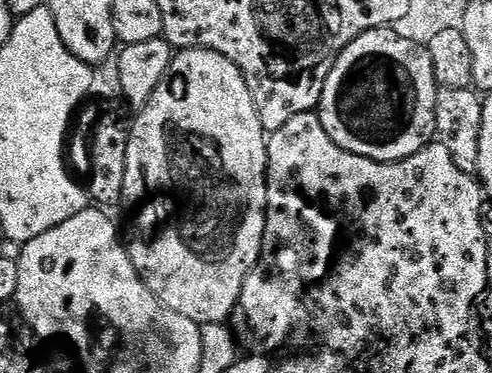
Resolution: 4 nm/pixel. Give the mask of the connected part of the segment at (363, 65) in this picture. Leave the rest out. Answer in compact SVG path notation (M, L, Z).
M390 27L370 29L366 33L361 33L355 41L351 41L350 46L336 59L336 63L324 83L324 91L316 112L318 118L322 121L324 131L328 131L330 138L340 147L344 147L344 151L352 151L356 155L367 157L373 161L403 161L412 155L416 155L425 145L431 144L432 138L435 136L436 95L439 88L440 86L432 67L432 55L425 44L409 41L407 37L401 37L400 34L394 32L393 28Z

